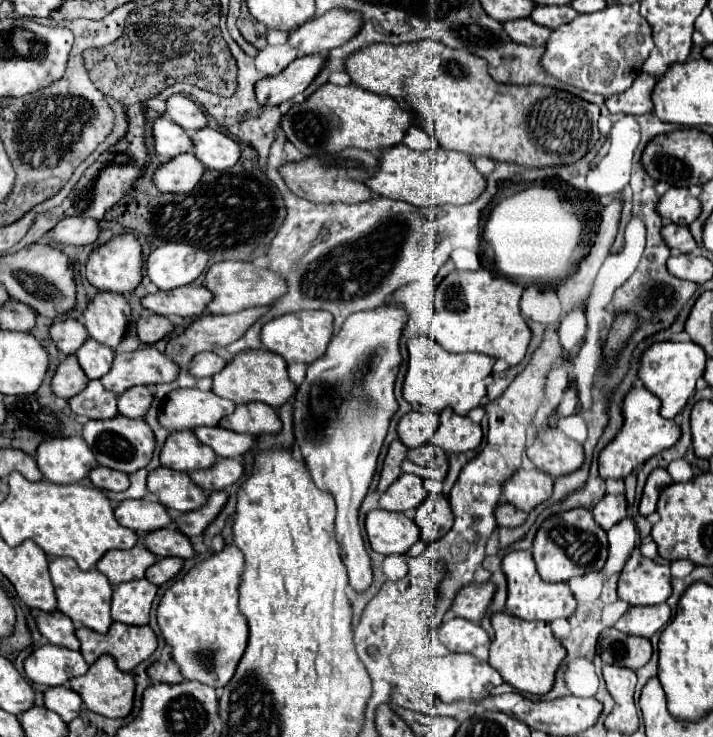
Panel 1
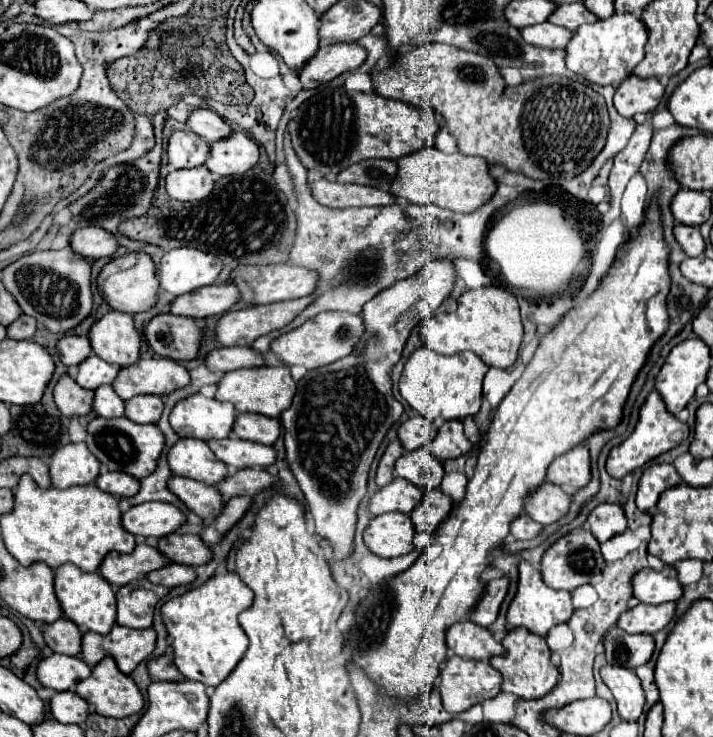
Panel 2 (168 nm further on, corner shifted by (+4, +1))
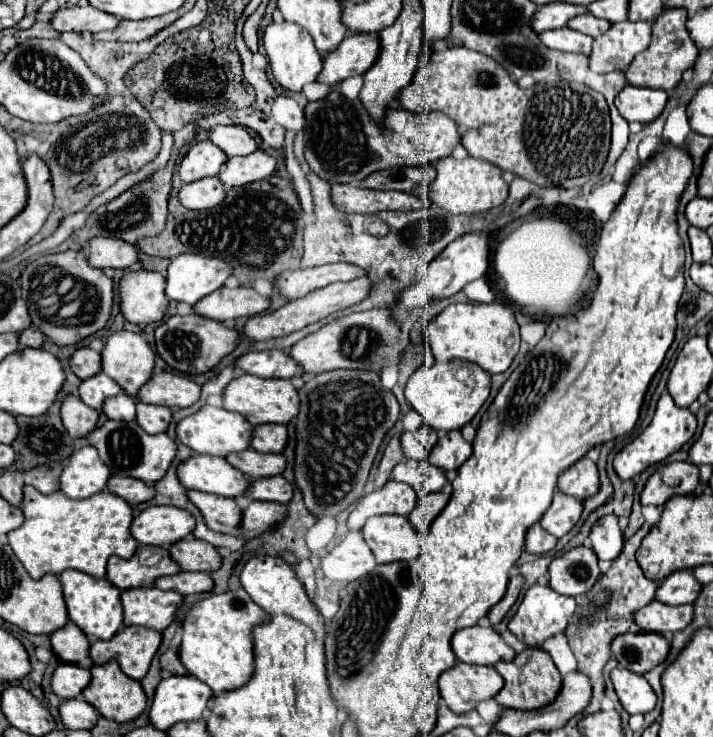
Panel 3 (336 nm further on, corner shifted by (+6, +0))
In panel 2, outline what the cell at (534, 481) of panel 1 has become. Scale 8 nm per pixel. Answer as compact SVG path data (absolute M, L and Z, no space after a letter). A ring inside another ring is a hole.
M546 482L540 490L536 490L536 494L528 496L526 514L538 524L548 526L568 514L570 502L572 502L570 494L566 494L560 486Z

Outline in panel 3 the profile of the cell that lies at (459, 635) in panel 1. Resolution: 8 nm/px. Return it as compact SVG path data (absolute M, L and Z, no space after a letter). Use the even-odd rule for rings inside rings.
M480 625L456 631L452 651L458 661L472 665L494 665L498 661L510 661L516 655L492 627Z

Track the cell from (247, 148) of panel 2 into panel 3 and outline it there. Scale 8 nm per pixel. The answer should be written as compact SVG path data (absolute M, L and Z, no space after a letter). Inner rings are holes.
M258 149L258 151L254 151L254 155L230 157L222 165L218 179L226 185L226 189L242 187L246 183L270 177L274 173L274 167L276 167L274 157L270 157L270 155L266 155L264 151Z

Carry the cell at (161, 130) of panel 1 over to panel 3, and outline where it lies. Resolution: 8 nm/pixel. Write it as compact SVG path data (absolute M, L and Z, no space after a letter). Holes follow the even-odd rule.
M198 141L188 147L186 155L178 165L178 173L184 183L190 183L208 175L218 175L224 161L226 153L222 149L218 149L210 141Z

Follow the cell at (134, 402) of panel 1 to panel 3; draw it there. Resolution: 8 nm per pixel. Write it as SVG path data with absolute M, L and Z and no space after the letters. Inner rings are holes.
M136 403L136 421L150 435L164 433L168 423L170 423L170 419L172 419L172 411L168 407Z

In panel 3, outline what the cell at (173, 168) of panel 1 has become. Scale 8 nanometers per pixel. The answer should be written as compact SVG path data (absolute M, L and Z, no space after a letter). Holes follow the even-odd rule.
M218 177L198 179L194 183L184 183L178 191L178 199L188 209L210 209L224 199L226 191Z

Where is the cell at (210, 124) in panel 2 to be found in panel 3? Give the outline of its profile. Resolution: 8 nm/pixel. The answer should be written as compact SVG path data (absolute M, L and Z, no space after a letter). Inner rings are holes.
M216 125L208 129L208 139L228 157L250 155L252 151L256 151L254 137L240 125Z

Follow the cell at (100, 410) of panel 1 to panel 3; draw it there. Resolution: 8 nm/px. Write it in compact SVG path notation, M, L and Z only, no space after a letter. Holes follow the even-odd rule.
M118 393L114 395L114 399L106 399L106 403L102 405L102 413L114 421L132 421L136 417L134 407L134 399L130 399L126 393Z

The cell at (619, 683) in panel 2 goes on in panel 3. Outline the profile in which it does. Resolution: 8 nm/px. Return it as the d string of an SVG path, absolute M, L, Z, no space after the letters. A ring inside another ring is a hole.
M618 667L610 673L610 679L612 679L612 685L616 689L616 695L622 703L622 707L630 715L636 715L636 713L644 715L654 709L656 695L642 675Z

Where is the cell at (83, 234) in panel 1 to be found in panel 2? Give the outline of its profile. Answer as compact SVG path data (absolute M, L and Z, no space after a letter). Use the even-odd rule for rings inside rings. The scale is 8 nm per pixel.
M100 226L80 228L72 236L72 250L84 258L112 258L118 246L116 238Z

